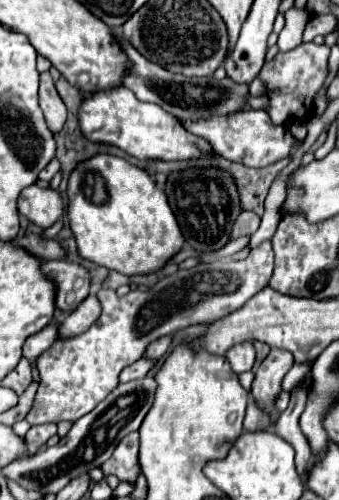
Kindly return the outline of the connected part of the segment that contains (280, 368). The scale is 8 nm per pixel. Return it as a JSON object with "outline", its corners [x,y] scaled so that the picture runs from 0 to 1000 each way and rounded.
{"outline":[[[799,698],[788,718],[770,726],[764,742],[752,746],[752,762],[740,770],[740,790],[758,806],[758,818],[782,826],[799,846],[811,846],[823,822],[811,814],[811,798],[829,786],[829,762],[841,746],[864,730],[864,710],[841,698]]]}

